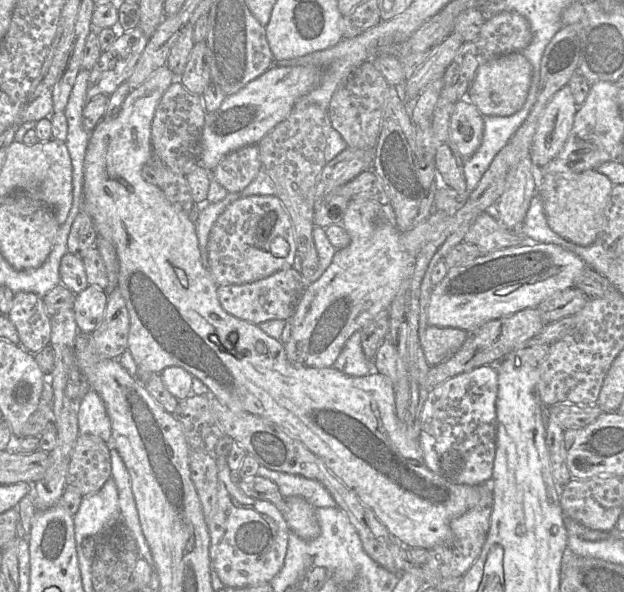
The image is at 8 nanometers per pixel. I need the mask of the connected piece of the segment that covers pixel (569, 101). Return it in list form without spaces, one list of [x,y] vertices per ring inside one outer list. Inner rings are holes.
[[[568,84],[552,96],[538,120],[533,137],[531,160],[534,166],[542,168],[560,153],[578,107]]]

